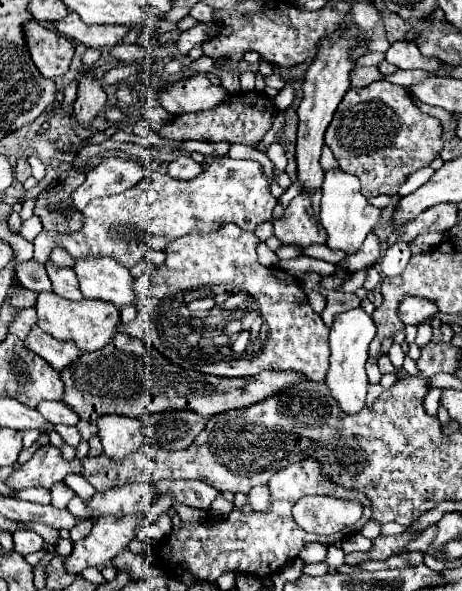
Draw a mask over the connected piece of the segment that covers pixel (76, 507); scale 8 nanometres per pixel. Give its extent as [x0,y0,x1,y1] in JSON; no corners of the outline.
[67,483,156,519]

